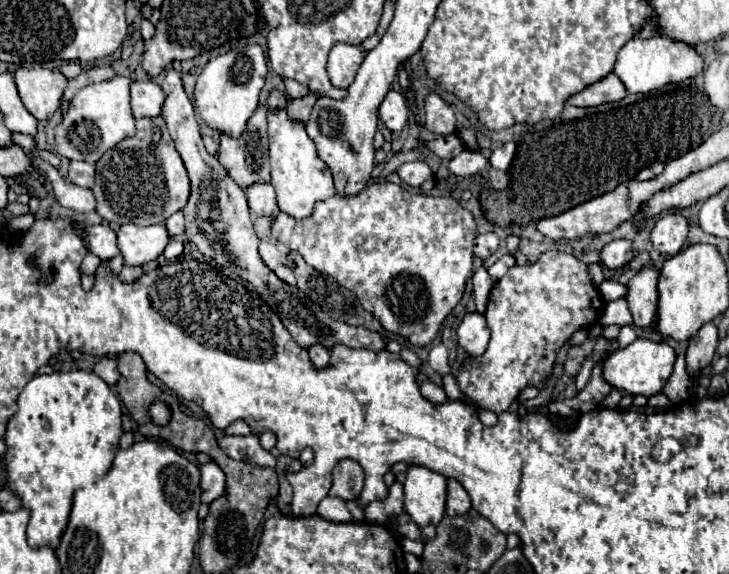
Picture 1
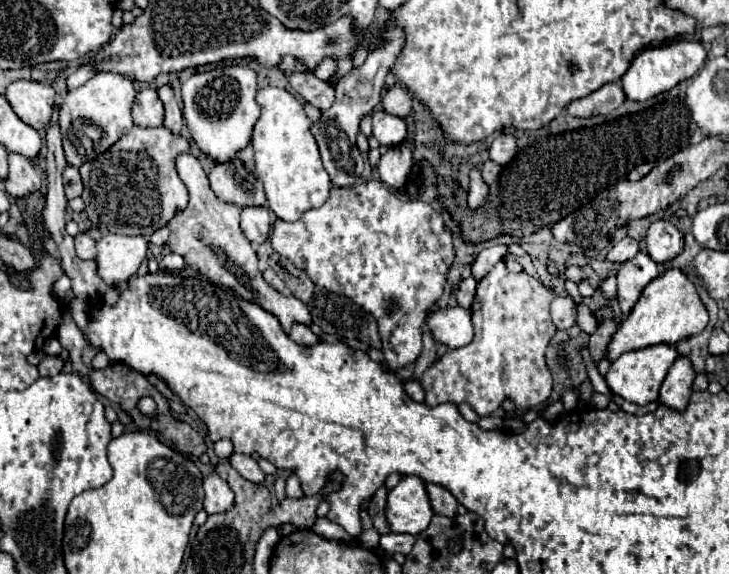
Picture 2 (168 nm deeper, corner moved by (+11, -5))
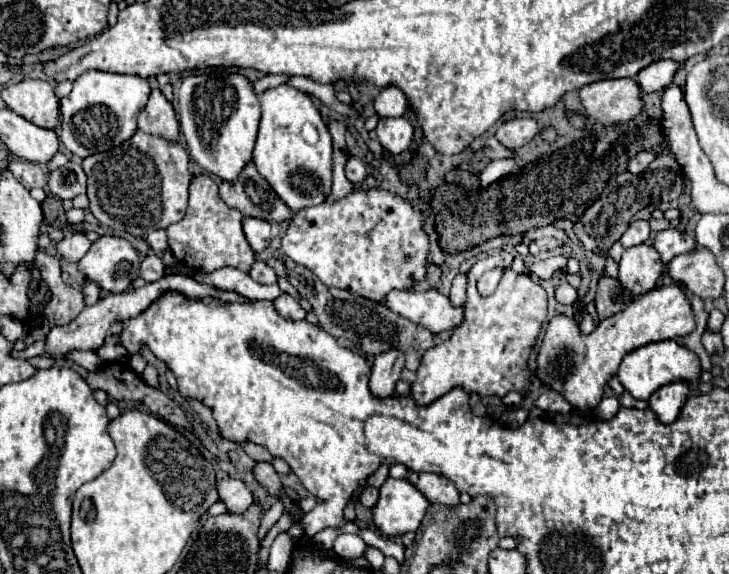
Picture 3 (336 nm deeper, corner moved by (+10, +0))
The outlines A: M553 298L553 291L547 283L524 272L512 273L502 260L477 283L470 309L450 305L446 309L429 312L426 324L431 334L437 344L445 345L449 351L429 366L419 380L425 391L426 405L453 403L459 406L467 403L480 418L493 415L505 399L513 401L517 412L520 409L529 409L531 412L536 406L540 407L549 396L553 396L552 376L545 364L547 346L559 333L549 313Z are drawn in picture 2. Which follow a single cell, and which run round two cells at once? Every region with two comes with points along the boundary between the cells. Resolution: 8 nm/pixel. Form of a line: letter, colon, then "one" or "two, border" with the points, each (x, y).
A: two, border (470, 309), (473, 338), (467, 344), (449, 351)

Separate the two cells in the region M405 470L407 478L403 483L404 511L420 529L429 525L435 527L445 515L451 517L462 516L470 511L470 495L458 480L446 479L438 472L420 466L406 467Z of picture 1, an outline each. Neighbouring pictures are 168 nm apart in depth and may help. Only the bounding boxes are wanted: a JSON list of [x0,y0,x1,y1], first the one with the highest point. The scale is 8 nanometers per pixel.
[[404,466,446,529],[445,479,471,516]]

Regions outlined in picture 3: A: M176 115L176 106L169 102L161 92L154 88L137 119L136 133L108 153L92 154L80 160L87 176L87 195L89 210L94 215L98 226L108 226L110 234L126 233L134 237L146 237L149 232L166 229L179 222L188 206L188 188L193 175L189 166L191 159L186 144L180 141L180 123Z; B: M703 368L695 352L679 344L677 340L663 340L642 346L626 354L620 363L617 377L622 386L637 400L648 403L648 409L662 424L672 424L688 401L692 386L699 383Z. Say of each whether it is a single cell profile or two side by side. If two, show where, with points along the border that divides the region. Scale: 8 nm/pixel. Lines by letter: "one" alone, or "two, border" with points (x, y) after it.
A: two, border (137, 129), (159, 135), (171, 142), (179, 141)
B: two, border (691, 386), (686, 381), (671, 381), (661, 385), (647, 401)

